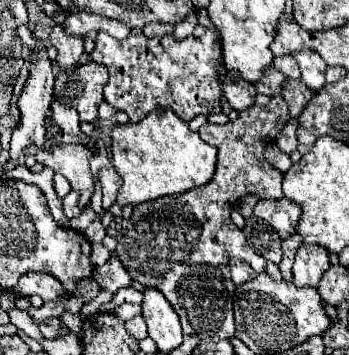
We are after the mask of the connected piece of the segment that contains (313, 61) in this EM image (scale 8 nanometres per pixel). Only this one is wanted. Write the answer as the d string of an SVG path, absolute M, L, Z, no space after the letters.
M300 51L294 53L300 69L302 69L302 79L304 83L308 83L308 87L312 89L320 89L324 87L324 71L326 71L326 63L324 59L316 53L316 51Z

